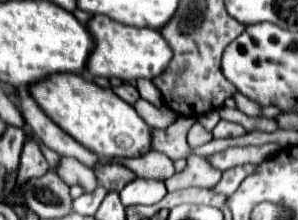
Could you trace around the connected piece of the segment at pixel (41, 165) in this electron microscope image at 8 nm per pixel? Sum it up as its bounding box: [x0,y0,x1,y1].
[17,137,49,183]

